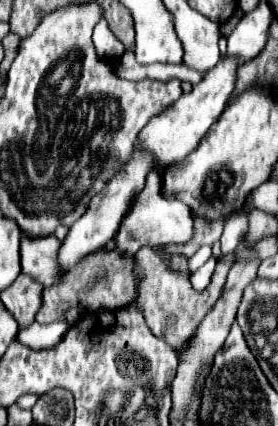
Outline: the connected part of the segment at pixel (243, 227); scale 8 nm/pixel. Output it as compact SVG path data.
M233 213L225 221L225 229L221 235L221 255L227 255L237 249L237 245L243 241L243 237L249 231L249 213Z

